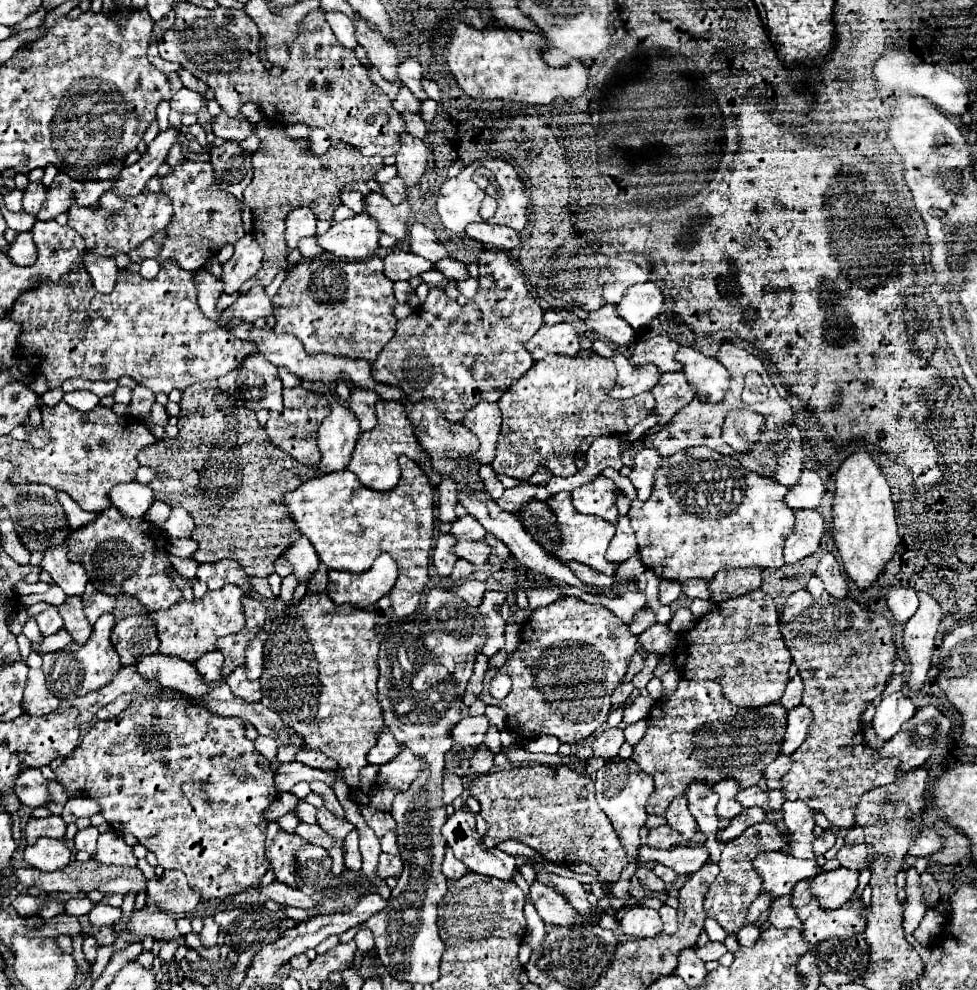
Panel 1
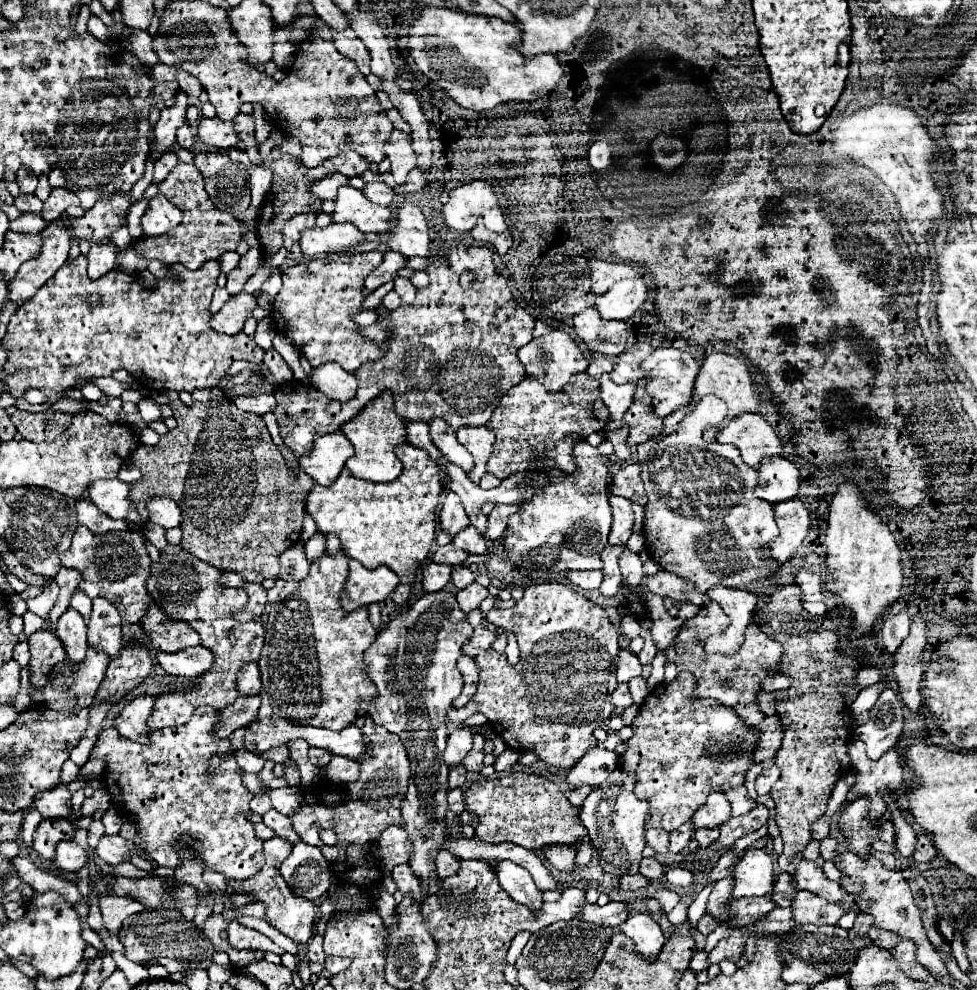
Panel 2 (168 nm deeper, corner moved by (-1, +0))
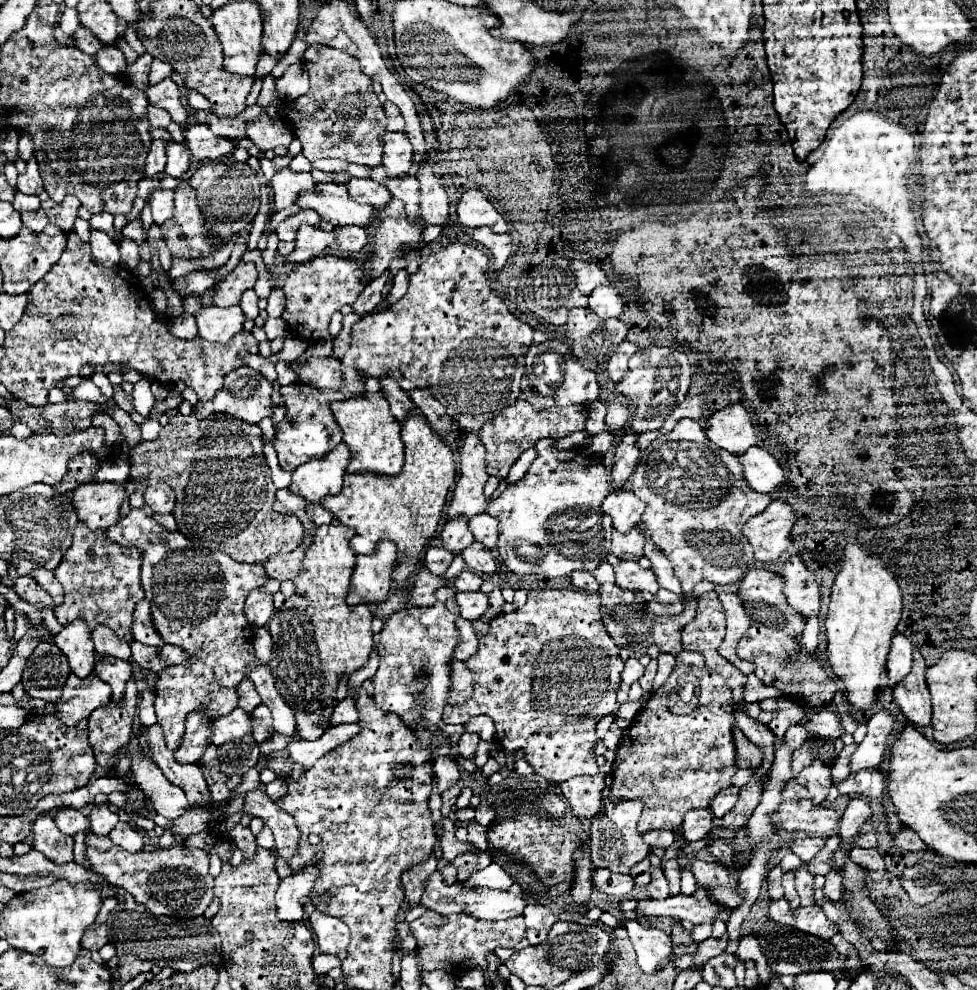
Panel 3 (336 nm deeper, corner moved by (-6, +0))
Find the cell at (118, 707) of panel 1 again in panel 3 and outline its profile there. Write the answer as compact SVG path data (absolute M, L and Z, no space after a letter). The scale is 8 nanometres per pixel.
M159 724L145 728L145 734L149 736L153 760L167 776L167 780L179 786L187 794L187 800L191 806L207 806L211 802L211 792L207 788L207 782L201 770L195 764L179 764L173 760L175 752L165 746L163 730Z

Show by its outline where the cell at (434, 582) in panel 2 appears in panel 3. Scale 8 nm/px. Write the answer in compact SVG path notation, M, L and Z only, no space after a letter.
M421 568L419 574L415 576L409 604L411 606L431 606L435 602L435 590L445 584L447 584L447 580L443 580L441 576L431 576L431 572L427 572L427 568Z

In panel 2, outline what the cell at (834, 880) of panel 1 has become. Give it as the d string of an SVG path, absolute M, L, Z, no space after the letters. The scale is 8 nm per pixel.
M798 890L792 902L794 920L800 924L836 924L844 914L844 906L840 902L826 902L812 892Z

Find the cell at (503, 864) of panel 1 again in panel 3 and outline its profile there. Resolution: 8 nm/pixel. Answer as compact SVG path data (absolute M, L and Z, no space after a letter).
M527 894L527 908L525 908L525 922L527 922L527 940L531 946L539 946L547 940L551 926L557 922L557 918L553 916L553 912L539 904L537 896Z

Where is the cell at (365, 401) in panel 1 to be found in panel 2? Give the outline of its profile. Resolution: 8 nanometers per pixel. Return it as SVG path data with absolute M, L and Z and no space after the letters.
M328 362L320 368L312 370L312 384L324 392L328 398L336 402L350 402L356 396L358 390L358 378L346 370L342 370L338 364Z

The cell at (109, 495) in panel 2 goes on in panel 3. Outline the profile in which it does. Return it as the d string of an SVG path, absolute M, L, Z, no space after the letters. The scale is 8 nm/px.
M95 482L81 484L71 492L71 504L77 512L79 522L83 522L89 530L109 528L119 522L119 508L125 502L127 492L121 484L111 482Z

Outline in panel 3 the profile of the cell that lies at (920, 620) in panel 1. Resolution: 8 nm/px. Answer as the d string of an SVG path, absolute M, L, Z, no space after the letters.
M913 654L913 670L909 672L907 680L893 690L893 698L899 710L915 728L925 728L931 724L931 696L925 684L925 662L921 654Z

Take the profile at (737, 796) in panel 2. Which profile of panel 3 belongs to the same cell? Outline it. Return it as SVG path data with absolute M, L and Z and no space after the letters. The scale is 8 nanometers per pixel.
M729 786L729 788L725 788L725 790L721 790L715 798L713 798L713 802L711 802L711 812L713 812L713 816L715 818L723 818L735 804L735 800L737 800L737 796L739 796L739 788L735 788L735 786Z

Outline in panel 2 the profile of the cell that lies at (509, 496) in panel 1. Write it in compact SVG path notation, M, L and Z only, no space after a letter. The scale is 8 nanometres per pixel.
M496 504L494 510L488 514L488 532L486 538L488 540L496 540L504 534L508 518L518 512L522 506L520 504Z

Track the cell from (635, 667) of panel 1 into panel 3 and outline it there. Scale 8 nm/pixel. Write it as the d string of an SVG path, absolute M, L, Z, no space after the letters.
M629 658L627 662L625 662L625 670L621 672L621 680L625 682L625 684L633 684L633 682L637 682L641 676L643 676L643 666L639 664L639 660L637 658Z

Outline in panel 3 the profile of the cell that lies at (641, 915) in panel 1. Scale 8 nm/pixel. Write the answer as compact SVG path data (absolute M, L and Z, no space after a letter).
M627 920L627 932L637 952L637 964L643 972L651 974L657 968L657 962L671 956L673 944L671 938L659 928L643 928L635 920Z

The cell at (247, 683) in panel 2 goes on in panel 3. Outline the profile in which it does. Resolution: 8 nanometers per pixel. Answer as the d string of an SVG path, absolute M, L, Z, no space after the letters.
M243 680L237 686L237 696L239 696L239 708L245 710L247 714L251 714L261 704L259 694L255 692L255 688L253 688L253 684L249 680Z

